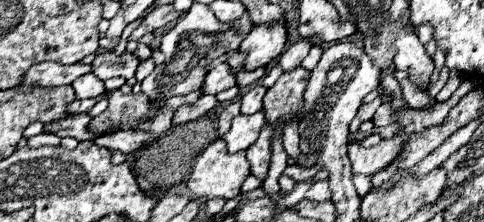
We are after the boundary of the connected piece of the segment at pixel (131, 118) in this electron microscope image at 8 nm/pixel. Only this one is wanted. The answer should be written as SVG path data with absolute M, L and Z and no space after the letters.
M197 88L195 92L191 92L187 96L171 96L167 100L157 100L151 104L151 100L143 92L141 94L121 94L119 90L115 90L107 98L109 100L107 110L89 122L89 132L107 134L109 130L143 130L143 132L151 134L147 140L147 144L151 144L153 140L163 136L173 126L173 116L177 110L181 106L193 106L201 94L203 94L203 88Z

